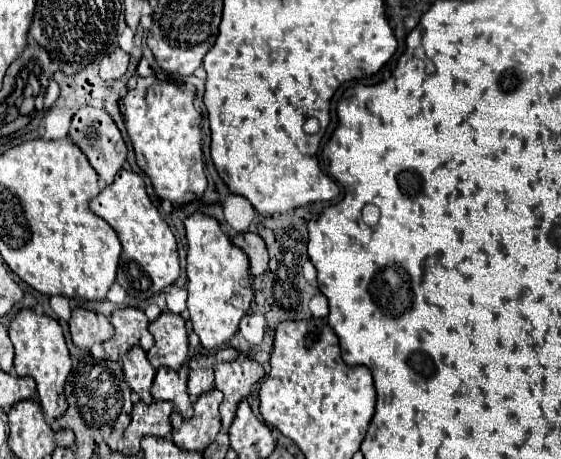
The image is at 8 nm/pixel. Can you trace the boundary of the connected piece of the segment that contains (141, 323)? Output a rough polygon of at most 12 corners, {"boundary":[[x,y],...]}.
{"boundary":[[141,309],[111,315],[115,335],[103,347],[119,361],[133,345],[153,345]]}

